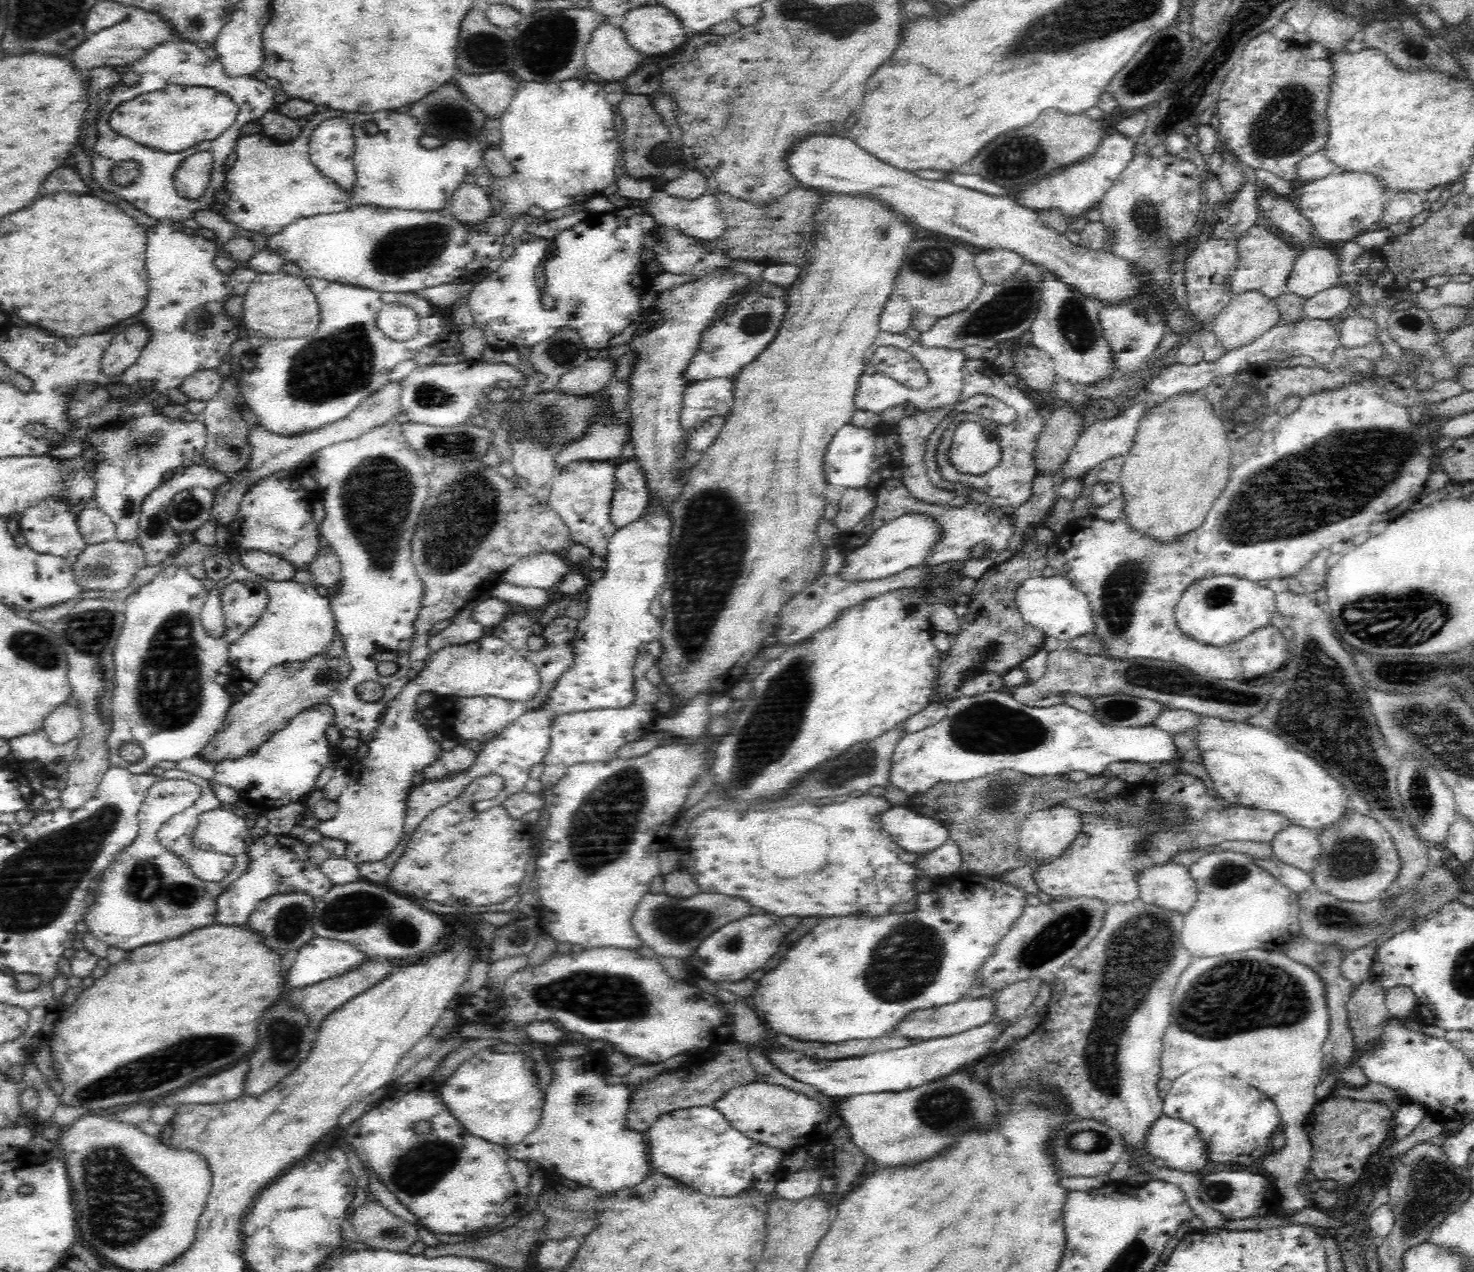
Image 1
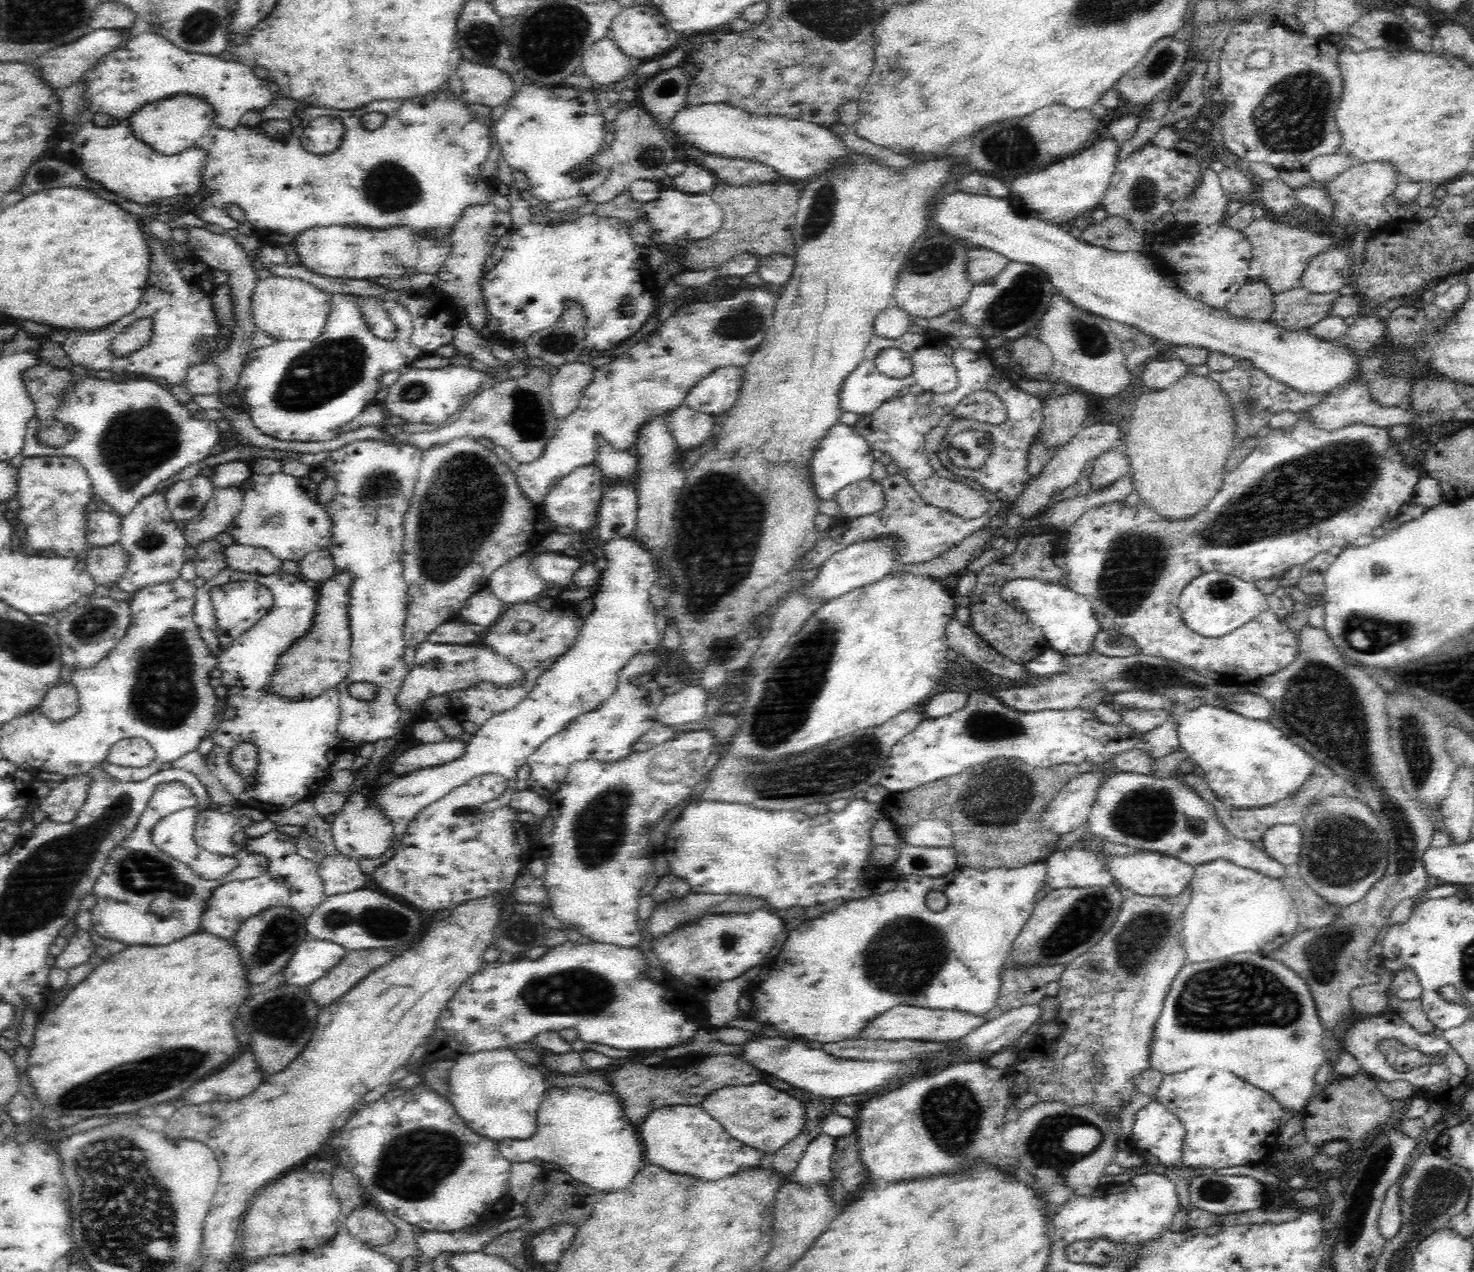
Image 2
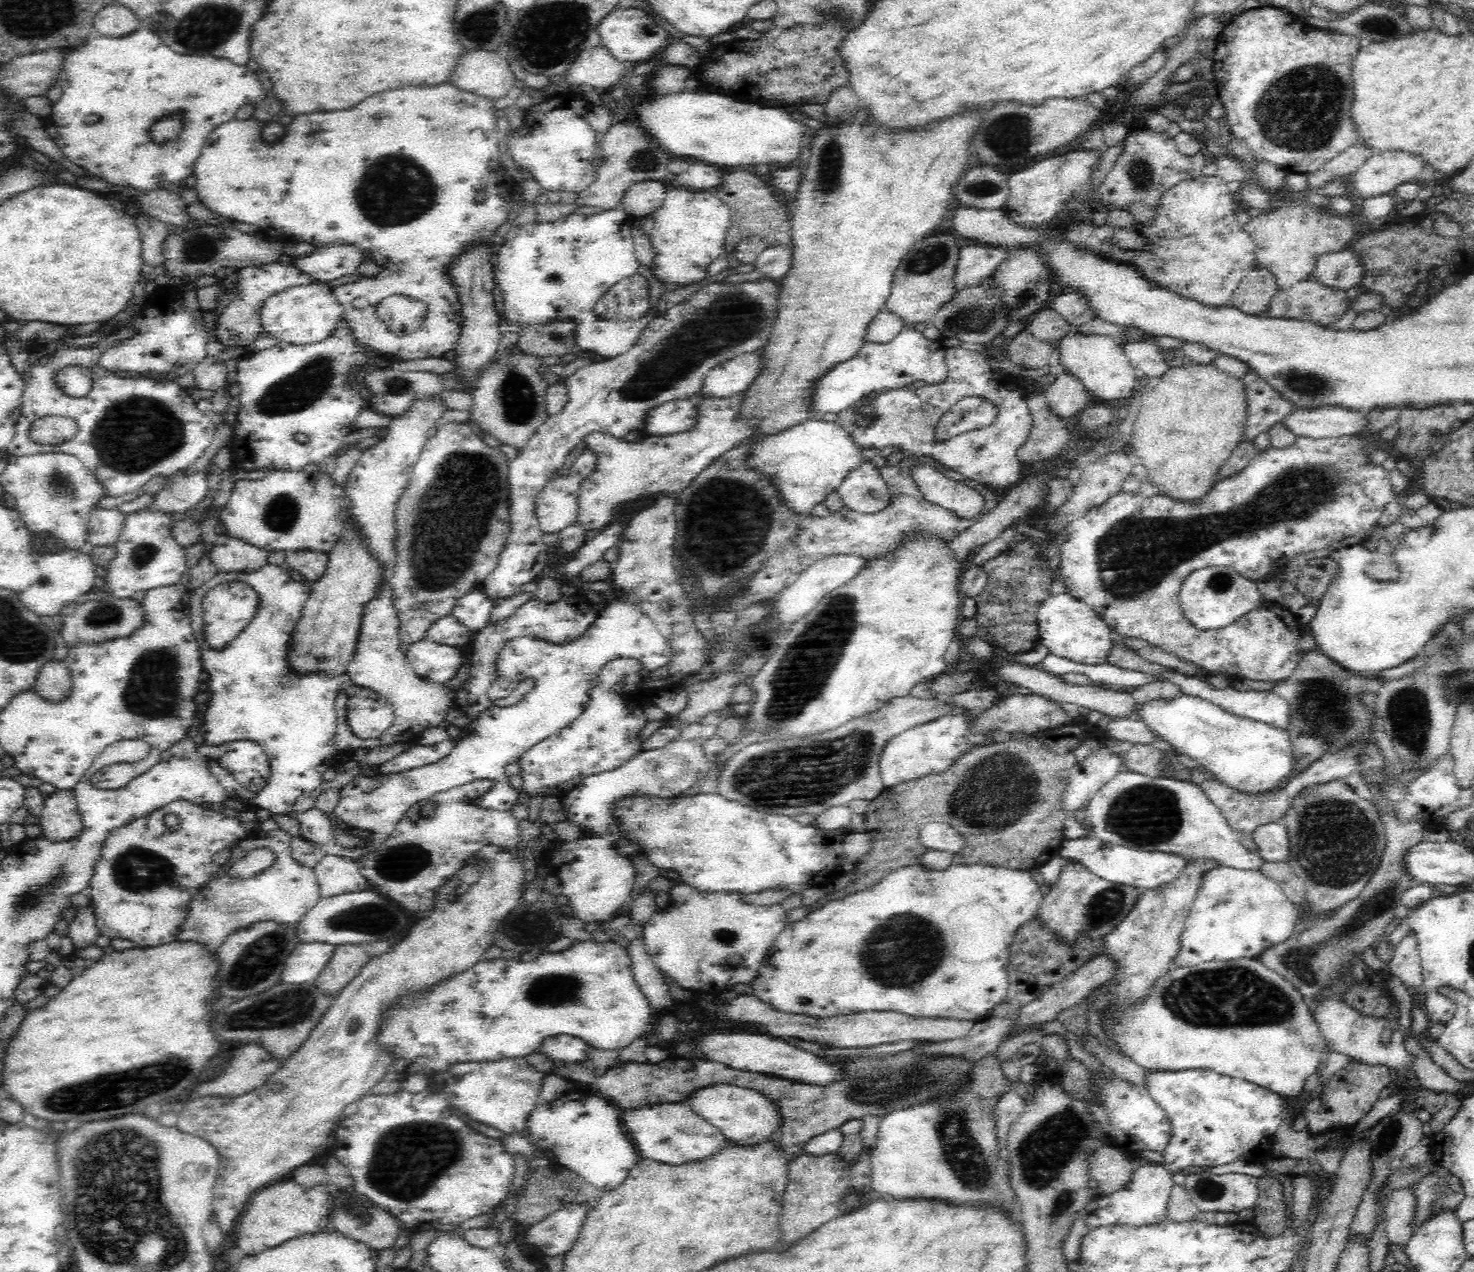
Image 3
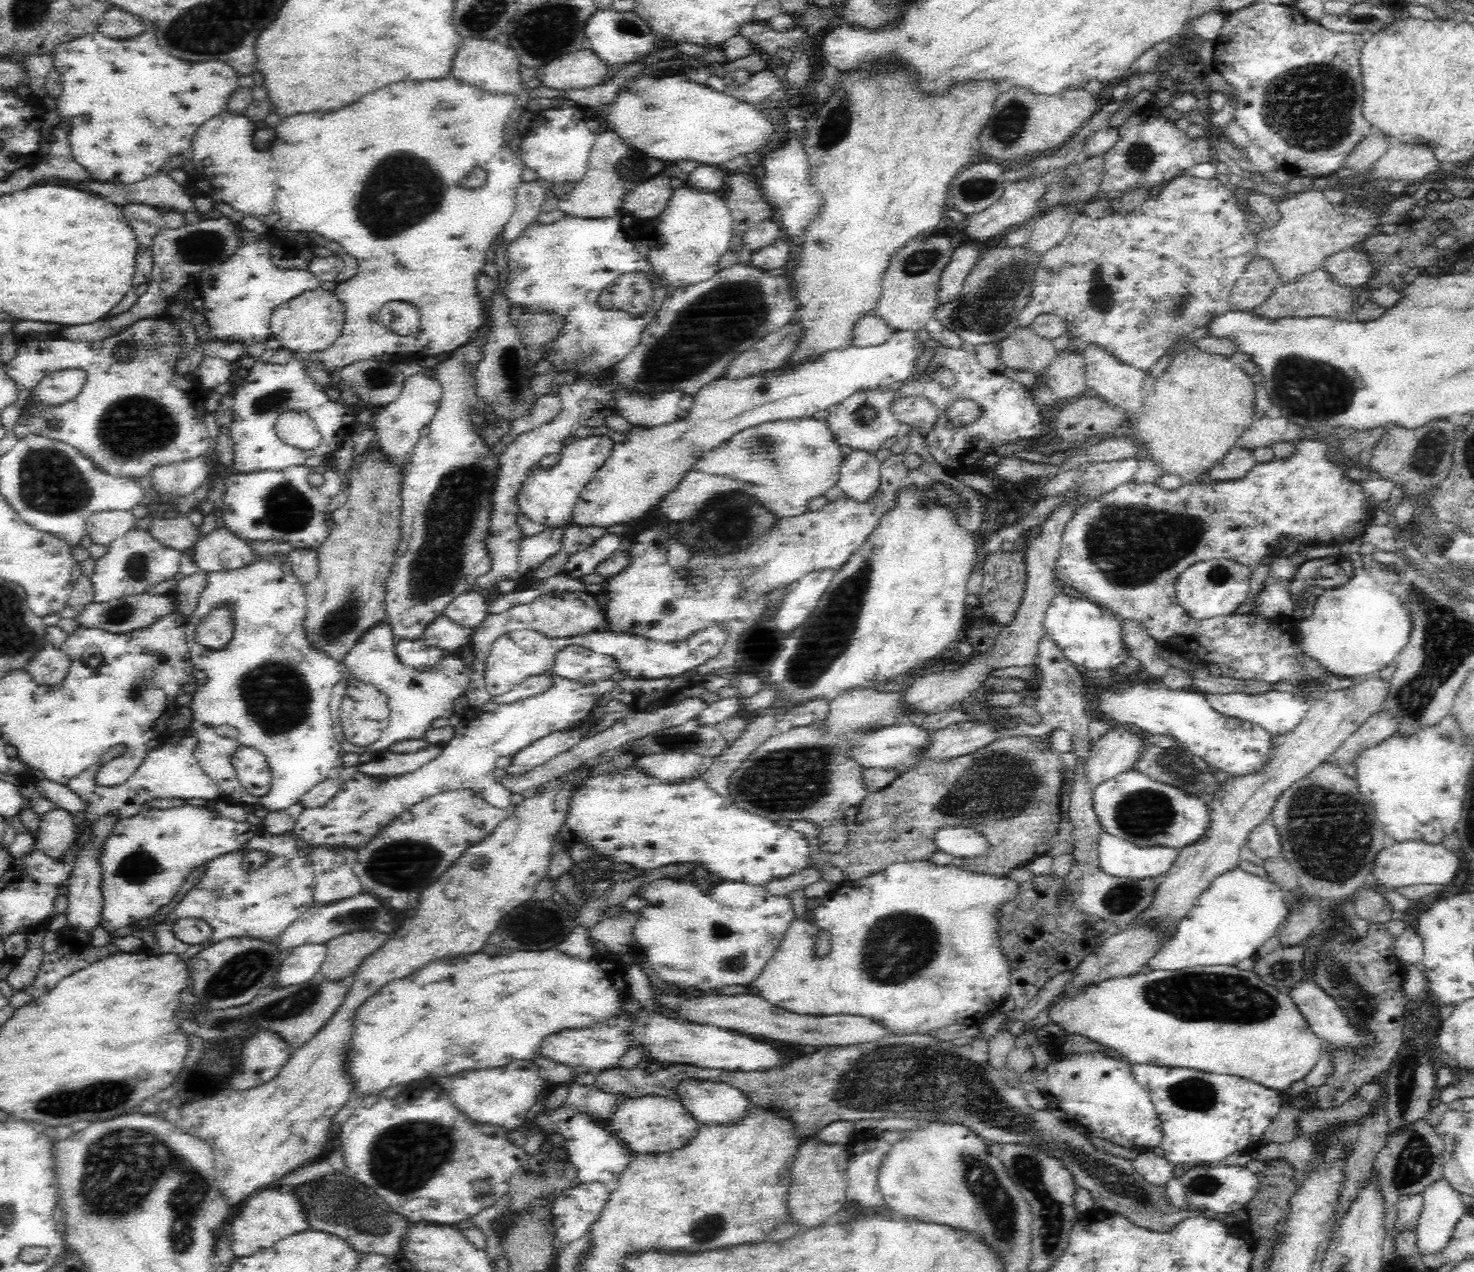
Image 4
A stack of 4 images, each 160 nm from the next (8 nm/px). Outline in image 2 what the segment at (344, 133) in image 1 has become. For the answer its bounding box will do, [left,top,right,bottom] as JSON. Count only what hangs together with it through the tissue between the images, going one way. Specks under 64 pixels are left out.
[299,115,343,153]

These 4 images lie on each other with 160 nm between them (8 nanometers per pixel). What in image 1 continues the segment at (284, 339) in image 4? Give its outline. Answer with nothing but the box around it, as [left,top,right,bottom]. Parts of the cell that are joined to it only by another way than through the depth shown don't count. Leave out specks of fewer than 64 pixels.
[243,271,320,339]

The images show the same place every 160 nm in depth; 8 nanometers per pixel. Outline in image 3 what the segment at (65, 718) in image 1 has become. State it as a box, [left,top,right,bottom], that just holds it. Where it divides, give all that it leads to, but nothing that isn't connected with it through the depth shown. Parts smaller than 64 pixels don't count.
[33,659,71,702]

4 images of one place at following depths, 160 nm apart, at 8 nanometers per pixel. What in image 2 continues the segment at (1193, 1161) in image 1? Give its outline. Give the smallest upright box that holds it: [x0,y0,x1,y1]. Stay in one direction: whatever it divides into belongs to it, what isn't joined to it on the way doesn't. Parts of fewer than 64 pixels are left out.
[1128,1100,1184,1167]

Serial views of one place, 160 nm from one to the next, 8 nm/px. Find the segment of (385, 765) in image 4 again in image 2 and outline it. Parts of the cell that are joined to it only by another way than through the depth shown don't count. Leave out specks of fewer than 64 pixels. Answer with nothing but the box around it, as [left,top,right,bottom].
[389,738,466,775]

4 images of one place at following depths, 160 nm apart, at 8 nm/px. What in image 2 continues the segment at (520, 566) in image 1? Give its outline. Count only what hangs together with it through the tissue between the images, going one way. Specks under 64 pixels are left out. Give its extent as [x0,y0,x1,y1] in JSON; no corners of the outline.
[534,547,584,587]

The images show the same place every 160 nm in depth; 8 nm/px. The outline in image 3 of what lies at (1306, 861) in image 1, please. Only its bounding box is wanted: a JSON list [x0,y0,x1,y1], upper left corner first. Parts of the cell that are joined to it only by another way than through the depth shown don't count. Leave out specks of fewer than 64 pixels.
[1251,822,1289,862]

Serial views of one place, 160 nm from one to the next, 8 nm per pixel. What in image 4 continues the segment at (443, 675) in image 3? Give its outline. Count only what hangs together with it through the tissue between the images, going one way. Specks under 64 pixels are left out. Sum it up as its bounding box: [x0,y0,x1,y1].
[395,637,444,670]

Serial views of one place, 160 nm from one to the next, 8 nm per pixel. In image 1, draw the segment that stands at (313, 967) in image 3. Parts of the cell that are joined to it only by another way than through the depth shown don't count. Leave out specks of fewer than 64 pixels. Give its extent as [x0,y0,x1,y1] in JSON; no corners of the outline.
[286,936,368,989]

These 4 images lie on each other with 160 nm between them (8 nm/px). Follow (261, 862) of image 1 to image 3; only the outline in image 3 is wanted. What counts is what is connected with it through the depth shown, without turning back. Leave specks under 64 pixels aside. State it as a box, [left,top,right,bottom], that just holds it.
[178,830,321,950]

